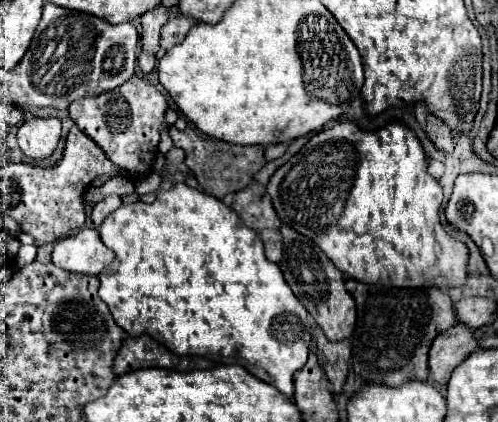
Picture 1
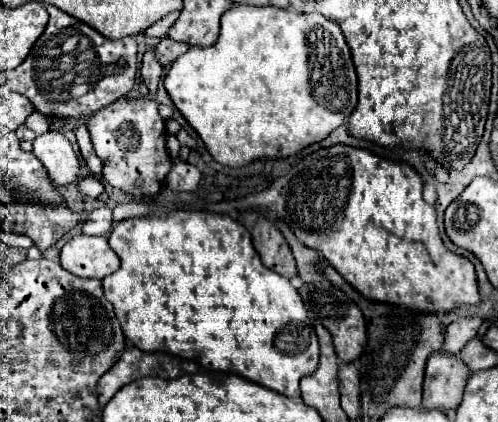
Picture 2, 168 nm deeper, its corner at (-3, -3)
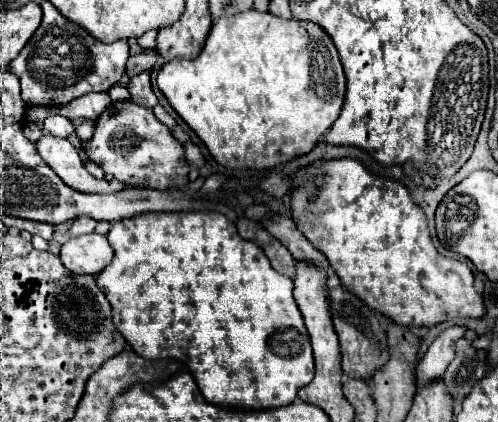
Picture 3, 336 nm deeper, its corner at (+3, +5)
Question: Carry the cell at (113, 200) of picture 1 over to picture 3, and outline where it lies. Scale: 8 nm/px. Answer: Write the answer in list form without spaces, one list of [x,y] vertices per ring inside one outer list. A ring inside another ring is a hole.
[[[79,216],[73,220],[73,226],[71,226],[71,236],[81,236],[81,234],[89,234],[89,232],[95,232],[95,226],[97,226],[97,220],[93,220],[91,216]]]

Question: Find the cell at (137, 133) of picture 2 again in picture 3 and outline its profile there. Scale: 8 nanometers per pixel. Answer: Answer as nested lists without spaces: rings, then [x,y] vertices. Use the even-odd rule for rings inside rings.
[[[131,100],[113,102],[95,122],[95,134],[83,146],[89,160],[99,164],[107,176],[133,186],[167,190],[187,184],[189,166],[183,156],[183,146],[171,136],[169,128],[161,124],[151,108],[139,106]]]

